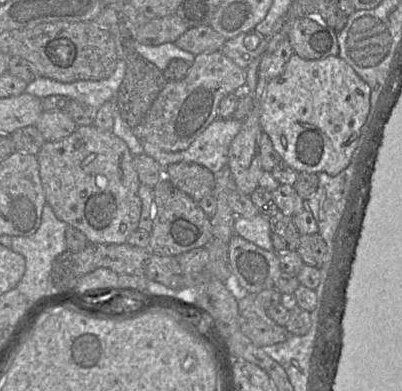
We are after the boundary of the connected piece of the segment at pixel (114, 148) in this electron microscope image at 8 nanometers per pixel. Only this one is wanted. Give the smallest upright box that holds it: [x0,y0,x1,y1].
[36,126,142,243]

